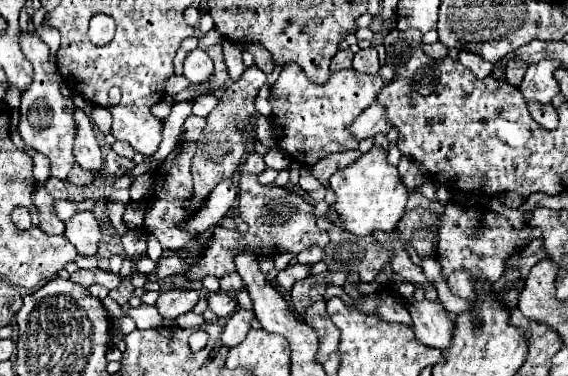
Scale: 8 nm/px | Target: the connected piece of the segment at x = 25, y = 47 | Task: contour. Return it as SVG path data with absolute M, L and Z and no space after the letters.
M20 30L20 48L24 56L32 62L34 66L34 80L30 88L22 94L22 104L20 104L20 124L18 132L24 138L26 146L42 152L50 160L50 172L54 178L66 182L68 172L72 170L74 164L74 154L72 154L72 144L74 144L74 120L70 110L74 108L70 98L64 98L60 94L60 74L56 74L56 66L48 60L50 52L48 46L38 38L36 32Z

